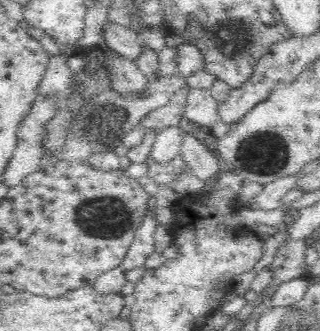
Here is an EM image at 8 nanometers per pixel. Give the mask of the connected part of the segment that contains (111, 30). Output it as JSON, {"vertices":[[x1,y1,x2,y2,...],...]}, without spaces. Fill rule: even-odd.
{"vertices":[[107,21,103,26,103,44,117,51,127,60,137,61,142,53,143,45,137,38,137,32,117,24,116,22]]}

